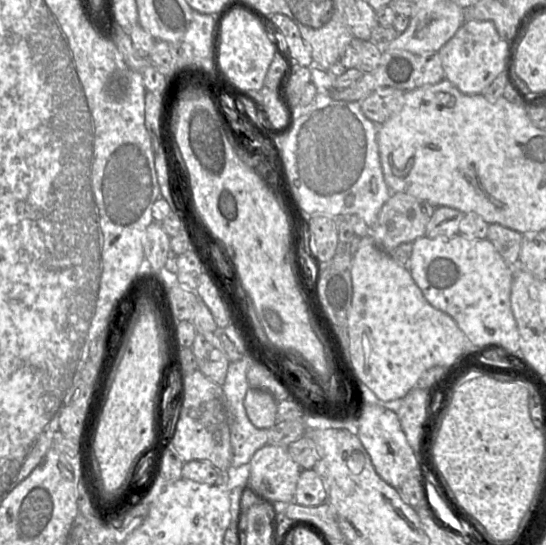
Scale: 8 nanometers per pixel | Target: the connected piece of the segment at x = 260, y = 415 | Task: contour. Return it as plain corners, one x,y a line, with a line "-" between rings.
249,389
244,398
244,408
250,422
257,428
267,429
277,423
278,402
268,392

